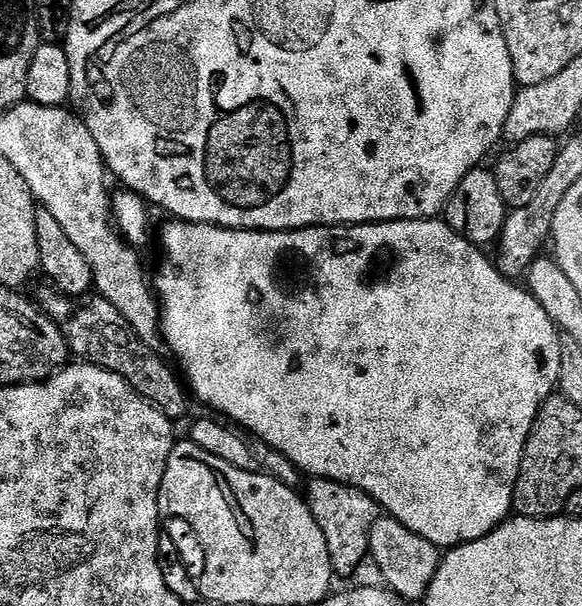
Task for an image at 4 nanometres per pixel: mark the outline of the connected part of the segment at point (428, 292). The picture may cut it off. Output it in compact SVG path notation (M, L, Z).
M173 219L172 224L164 228L160 236L160 244L164 247L164 260L160 264L160 273L154 279L154 288L158 293L158 303L162 309L162 336L163 339L174 348L178 359L184 363L182 376L190 389L191 395L196 396L208 408L213 408L221 417L227 418L233 425L239 426L245 433L253 432L262 443L271 451L281 452L288 461L301 473L318 480L333 480L350 485L351 488L362 490L374 498L381 509L391 519L402 522L406 530L414 530L426 542L441 550L457 548L460 544L469 544L486 534L490 534L495 528L509 519L513 511L512 499L514 498L514 486L518 482L518 474L524 457L524 447L528 441L530 430L534 426L534 418L538 418L538 410L548 397L557 391L562 370L562 346L560 345L561 331L555 322L542 310L540 303L534 299L527 287L518 285L509 277L501 274L499 267L492 264L483 256L481 249L475 244L466 242L443 219L430 220L389 220L383 224L334 224L323 228L295 228L289 232L257 232L255 228L218 228L211 224L192 224L188 220Z

